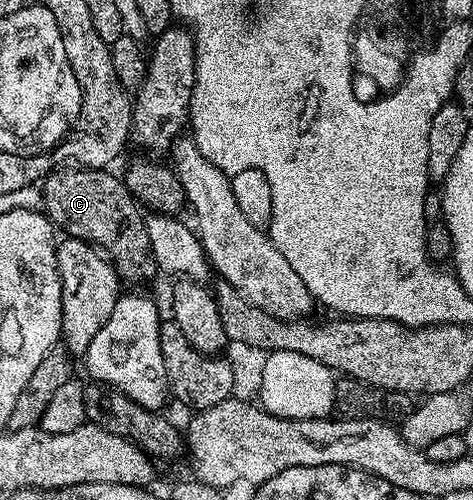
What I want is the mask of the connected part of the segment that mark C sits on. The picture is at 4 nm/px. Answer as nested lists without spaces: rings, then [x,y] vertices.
[[[74,166],[72,169],[58,169],[43,180],[45,191],[49,194],[47,214],[58,228],[65,230],[66,236],[83,239],[100,249],[111,260],[122,284],[145,283],[152,275],[158,274],[157,262],[151,253],[151,237],[147,237],[146,216],[141,215],[142,208],[134,199],[124,178],[112,175],[109,169],[90,169]]]

